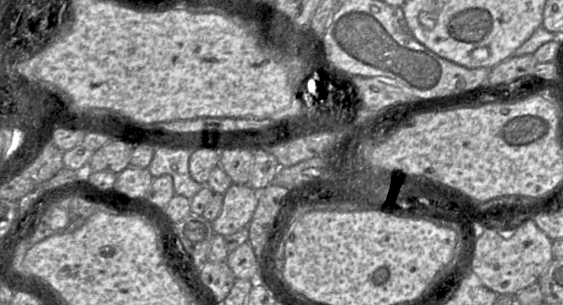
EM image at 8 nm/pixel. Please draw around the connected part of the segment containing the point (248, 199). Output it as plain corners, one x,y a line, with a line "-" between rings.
232,183
223,194
223,204
217,218
212,221
214,233
228,235
247,227
258,204
258,193
250,185

